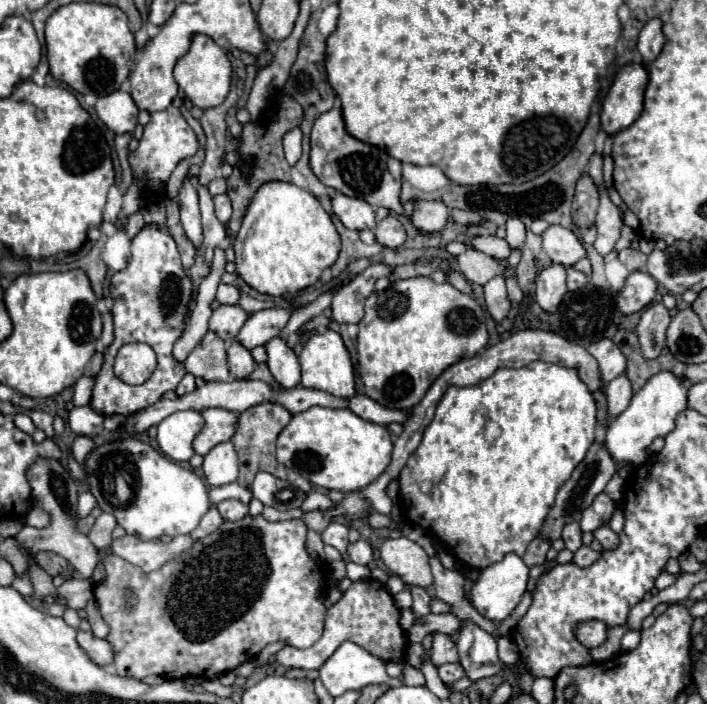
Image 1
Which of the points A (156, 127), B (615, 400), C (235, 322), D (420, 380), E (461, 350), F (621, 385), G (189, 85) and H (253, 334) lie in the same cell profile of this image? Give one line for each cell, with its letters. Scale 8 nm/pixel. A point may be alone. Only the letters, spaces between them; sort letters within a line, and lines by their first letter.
A
B F
C
D E
G
H

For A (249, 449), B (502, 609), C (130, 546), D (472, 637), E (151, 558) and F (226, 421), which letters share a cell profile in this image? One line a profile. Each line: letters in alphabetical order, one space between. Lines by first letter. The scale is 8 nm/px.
A
B
C E
D
F

